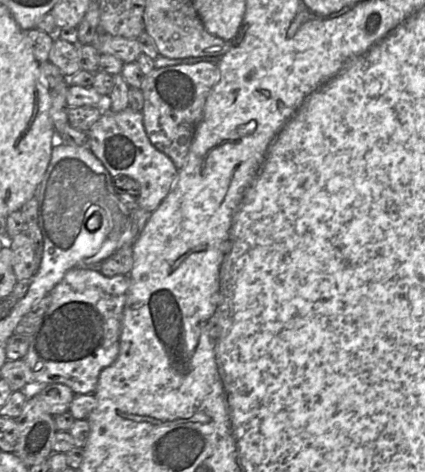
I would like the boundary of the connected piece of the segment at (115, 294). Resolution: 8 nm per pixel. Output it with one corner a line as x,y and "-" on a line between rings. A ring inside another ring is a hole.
74,268
50,292
51,303
42,321
31,336
24,360
27,386
64,384
74,393
96,394
101,373
117,359
123,313
129,290
129,275
105,277
100,271

